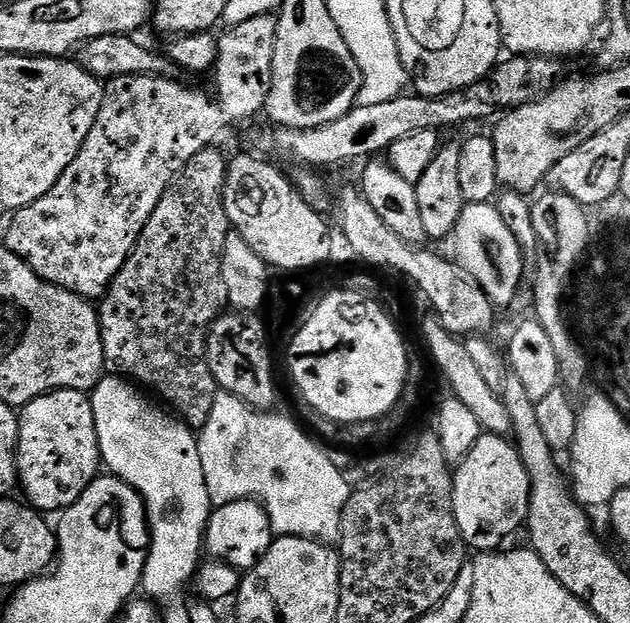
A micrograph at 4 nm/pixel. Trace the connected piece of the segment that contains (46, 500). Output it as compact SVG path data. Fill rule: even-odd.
M54 389L52 393L42 393L28 405L22 406L18 418L17 481L21 489L23 485L22 496L33 509L65 511L73 503L77 503L77 499L101 473L97 423L93 419L90 396L82 389Z

